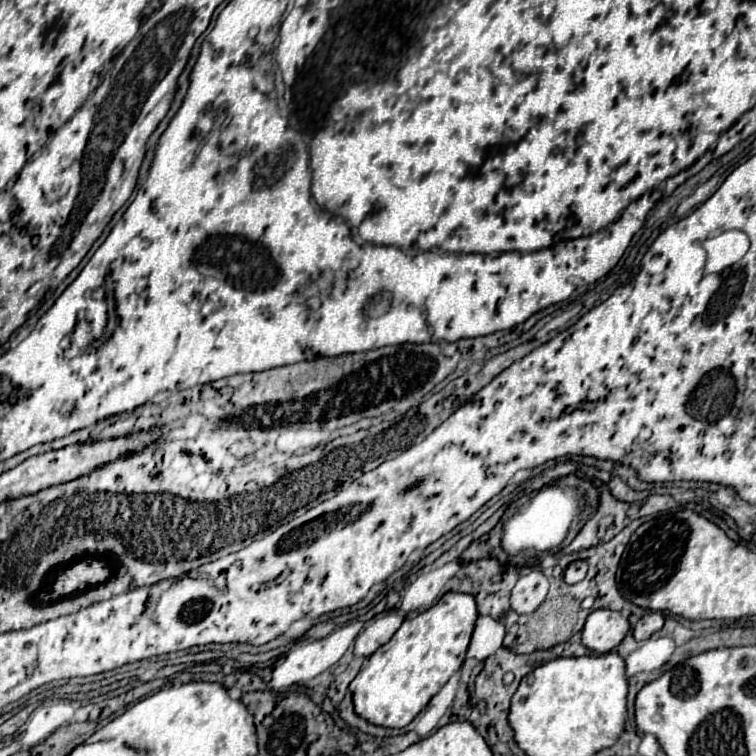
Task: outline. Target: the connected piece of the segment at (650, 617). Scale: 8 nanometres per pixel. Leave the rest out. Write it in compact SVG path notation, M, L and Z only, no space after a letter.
M650 612L650 614L646 614L646 616L642 616L642 618L638 620L638 624L636 624L636 628L634 628L634 638L636 638L638 642L648 640L652 634L660 632L662 626L664 626L664 616L662 616L660 612Z

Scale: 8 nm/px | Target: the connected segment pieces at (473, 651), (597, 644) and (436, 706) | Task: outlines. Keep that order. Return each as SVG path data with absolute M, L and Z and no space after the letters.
M478 616L476 628L468 646L468 656L476 660L486 660L494 650L502 646L504 624L490 616Z
M594 610L582 628L582 644L598 654L612 652L628 634L630 622L616 610Z
M440 690L440 692L430 700L430 704L426 706L420 722L416 724L416 732L418 732L422 738L426 738L426 734L430 734L430 732L436 728L438 720L444 716L444 712L450 708L450 704L452 704L452 692L442 692L442 690Z

